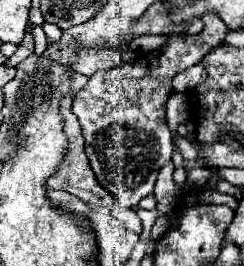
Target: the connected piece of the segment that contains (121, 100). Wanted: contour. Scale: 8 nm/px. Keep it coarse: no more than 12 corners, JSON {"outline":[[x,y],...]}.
{"outline":[[171,33],[73,96],[91,168],[119,208],[151,194],[173,140],[173,76],[225,40]]}

